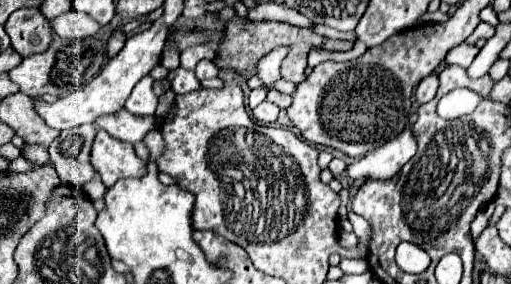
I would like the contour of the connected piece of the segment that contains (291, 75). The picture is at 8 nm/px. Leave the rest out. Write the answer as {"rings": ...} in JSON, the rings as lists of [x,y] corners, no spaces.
{"rings":[[[228,20],[224,28],[224,38],[220,40],[220,48],[216,52],[214,64],[218,68],[232,68],[244,78],[252,78],[256,74],[258,60],[266,56],[270,50],[278,46],[290,46],[288,56],[282,60],[280,74],[284,80],[290,80],[294,84],[300,84],[306,80],[306,66],[308,66],[308,54],[312,48],[324,48],[330,52],[346,52],[350,50],[350,42],[340,42],[340,40],[330,40],[314,30],[308,28],[298,28],[286,22],[244,22],[244,20]]]}

